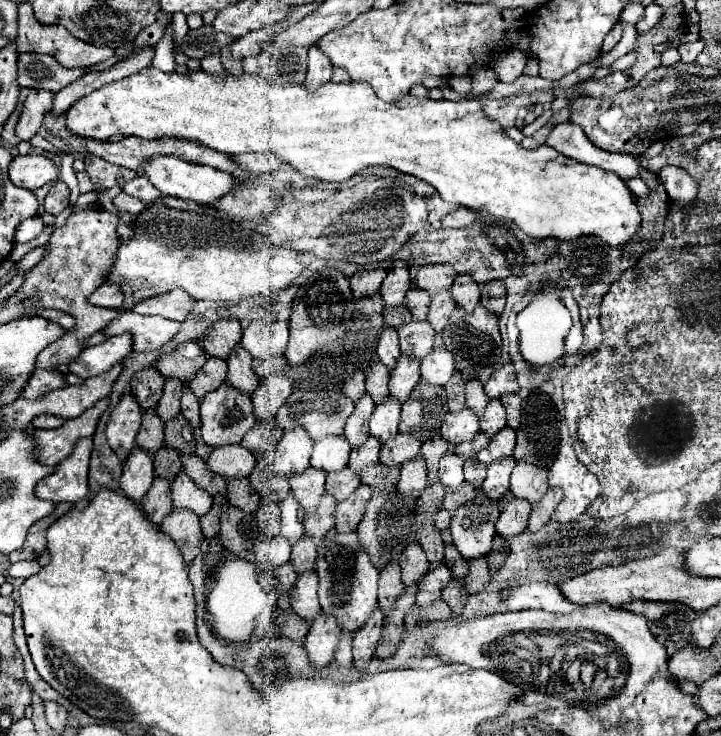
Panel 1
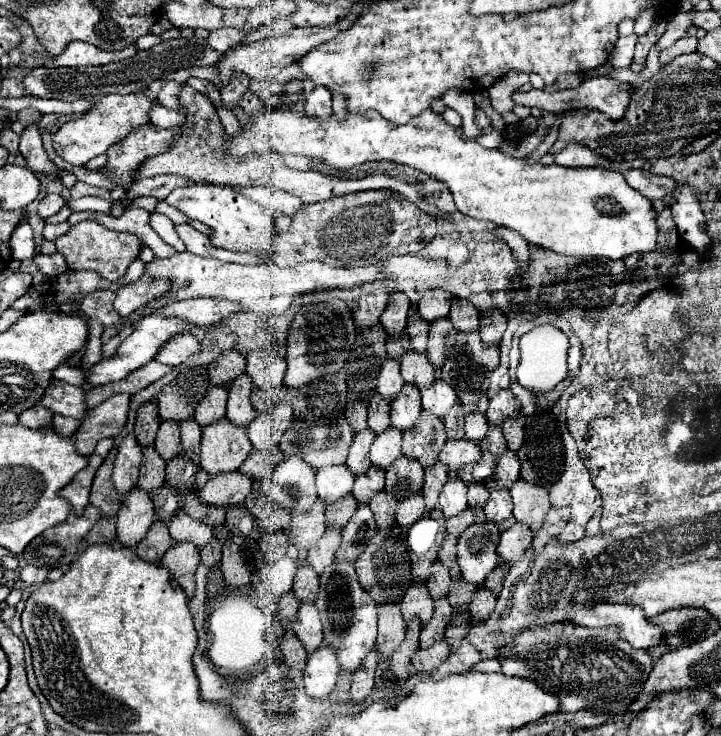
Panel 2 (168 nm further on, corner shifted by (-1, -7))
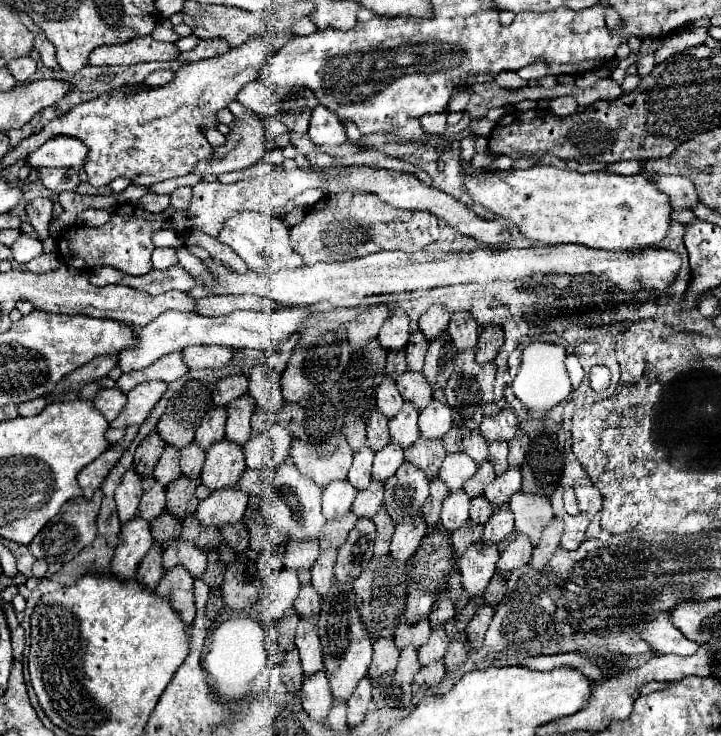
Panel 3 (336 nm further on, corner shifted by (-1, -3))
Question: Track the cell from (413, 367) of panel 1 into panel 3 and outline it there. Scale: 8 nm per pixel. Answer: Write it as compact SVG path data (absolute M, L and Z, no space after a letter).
M405 404L401 412L389 420L389 440L393 444L399 444L403 450L413 446L419 440L419 428L417 428L417 410L413 404Z

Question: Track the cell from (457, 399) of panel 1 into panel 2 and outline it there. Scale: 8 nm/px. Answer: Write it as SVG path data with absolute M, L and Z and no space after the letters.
M455 402L451 406L451 410L447 412L447 416L443 418L445 422L445 432L449 438L461 438L465 432L463 432L463 416L465 416L465 410L463 410L463 404L461 402Z

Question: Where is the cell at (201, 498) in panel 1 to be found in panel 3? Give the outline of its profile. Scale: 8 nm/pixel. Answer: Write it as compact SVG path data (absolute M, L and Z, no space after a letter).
M179 538L163 552L163 570L169 572L175 566L183 566L193 578L201 578L207 568L207 554Z

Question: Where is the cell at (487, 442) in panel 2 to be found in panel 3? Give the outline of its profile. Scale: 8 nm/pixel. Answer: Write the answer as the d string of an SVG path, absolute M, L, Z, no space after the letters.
M505 442L489 444L489 460L493 464L495 474L501 476L507 470L507 444Z

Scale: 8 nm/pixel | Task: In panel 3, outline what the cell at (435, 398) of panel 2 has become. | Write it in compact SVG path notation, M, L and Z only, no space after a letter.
M433 400L425 412L419 414L419 432L423 438L441 440L451 428L451 408L441 400Z

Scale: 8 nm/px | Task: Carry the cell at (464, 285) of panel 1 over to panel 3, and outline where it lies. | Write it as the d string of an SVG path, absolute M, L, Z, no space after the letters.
M457 312L451 316L449 336L457 350L473 350L479 338L479 326L467 312Z

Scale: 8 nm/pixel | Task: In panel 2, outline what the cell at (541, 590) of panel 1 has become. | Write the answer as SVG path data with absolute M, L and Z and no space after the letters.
M571 604L571 622L589 628L619 628L621 638L625 638L633 648L653 648L663 644L661 628L647 622L641 608L631 604L591 604L583 606Z

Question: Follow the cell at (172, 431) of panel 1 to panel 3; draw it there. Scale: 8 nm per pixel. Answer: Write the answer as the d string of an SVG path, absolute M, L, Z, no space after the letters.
M177 478L173 484L169 484L167 488L167 506L165 510L173 516L177 516L179 520L185 520L189 516L195 514L197 510L197 496L195 496L195 488L197 488L197 480L189 480L189 478Z

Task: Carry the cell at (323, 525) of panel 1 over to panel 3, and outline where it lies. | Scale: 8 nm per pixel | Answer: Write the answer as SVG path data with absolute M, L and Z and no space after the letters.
M333 548L329 552L321 552L321 556L317 558L317 562L311 568L313 586L315 586L315 590L317 590L317 594L321 598L325 598L329 594L331 586L333 586L333 580L335 580L335 572L333 572L335 556L337 556L337 552L333 552Z

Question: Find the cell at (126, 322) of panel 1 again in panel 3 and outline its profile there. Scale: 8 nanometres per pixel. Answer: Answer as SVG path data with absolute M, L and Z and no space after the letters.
M189 346L183 350L183 356L191 370L221 368L235 358L235 350L225 346Z

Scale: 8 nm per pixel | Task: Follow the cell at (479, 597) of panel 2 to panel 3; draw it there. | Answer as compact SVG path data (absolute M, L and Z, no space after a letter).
M481 604L477 614L473 616L473 620L469 622L467 636L469 636L469 642L471 642L473 650L479 650L483 646L483 638L485 638L487 626L491 624L491 618L493 618L493 608L487 606L487 604Z

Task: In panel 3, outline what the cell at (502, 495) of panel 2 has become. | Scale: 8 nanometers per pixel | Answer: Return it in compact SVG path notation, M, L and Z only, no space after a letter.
M501 506L497 508L489 522L485 524L485 534L483 540L493 542L493 544L501 544L505 542L509 536L513 534L513 512L509 512L509 506Z

